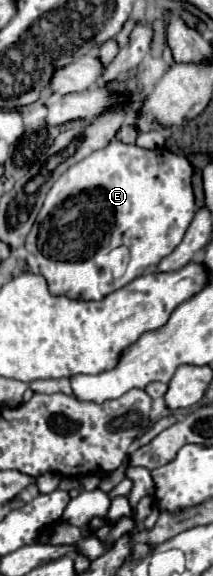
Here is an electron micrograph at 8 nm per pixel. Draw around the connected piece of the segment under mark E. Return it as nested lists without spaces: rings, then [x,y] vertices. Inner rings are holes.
[[[119,140],[109,142],[107,148],[97,150],[71,166],[51,186],[35,226],[31,228],[25,242],[29,252],[29,270],[47,280],[49,292],[53,296],[67,296],[75,300],[99,300],[127,286],[127,282],[143,276],[151,266],[157,266],[183,240],[183,234],[197,210],[191,176],[193,168],[185,156],[173,154],[169,150],[145,150],[135,144],[123,144]],[[119,244],[129,248],[131,260],[125,274],[121,278],[113,278],[107,264],[107,254]]]

